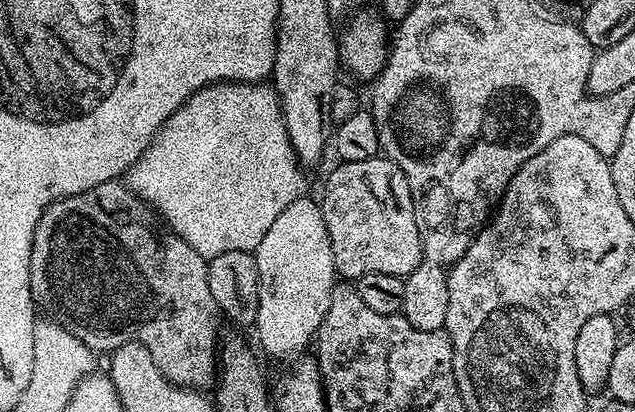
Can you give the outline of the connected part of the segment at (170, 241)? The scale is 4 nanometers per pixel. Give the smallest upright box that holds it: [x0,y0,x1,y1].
[29,179,219,390]

